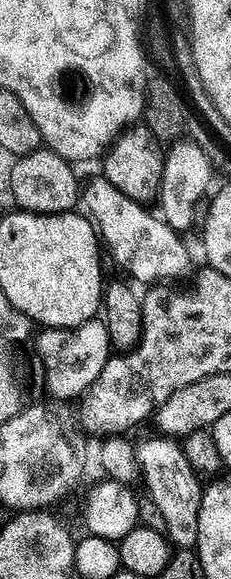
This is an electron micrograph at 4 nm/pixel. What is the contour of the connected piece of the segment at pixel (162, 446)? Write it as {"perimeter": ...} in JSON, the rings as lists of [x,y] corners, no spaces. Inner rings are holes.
{"perimeter":[[[156,437],[136,445],[141,478],[147,486],[148,497],[160,507],[164,515],[167,539],[176,549],[191,550],[195,548],[197,540],[197,521],[204,485],[200,475],[189,464],[182,445],[170,437]]]}

